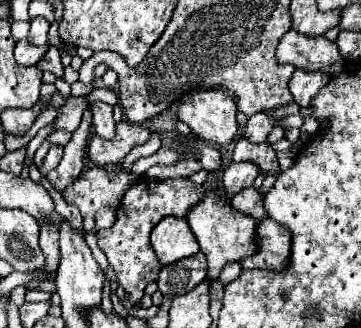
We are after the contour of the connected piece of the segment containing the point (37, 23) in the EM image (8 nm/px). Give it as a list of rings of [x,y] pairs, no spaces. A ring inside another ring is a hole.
[[[33,17],[29,19],[29,35],[27,35],[27,41],[31,45],[47,45],[47,31],[49,31],[49,23],[45,17]]]

